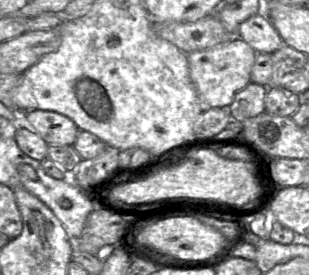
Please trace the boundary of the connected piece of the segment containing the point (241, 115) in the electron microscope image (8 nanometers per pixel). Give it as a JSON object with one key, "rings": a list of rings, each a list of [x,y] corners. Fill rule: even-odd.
{"rings":[[[250,82],[244,89],[236,93],[230,104],[232,119],[243,122],[265,111],[265,95],[267,87]]]}

